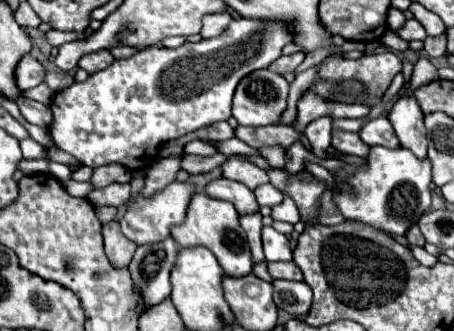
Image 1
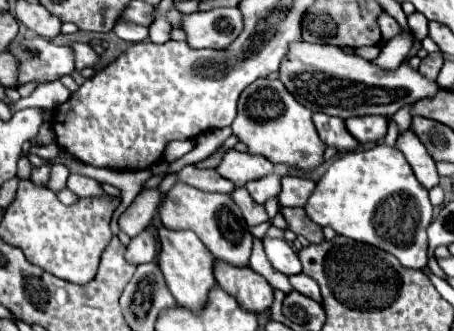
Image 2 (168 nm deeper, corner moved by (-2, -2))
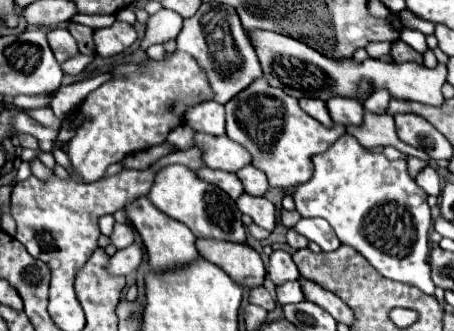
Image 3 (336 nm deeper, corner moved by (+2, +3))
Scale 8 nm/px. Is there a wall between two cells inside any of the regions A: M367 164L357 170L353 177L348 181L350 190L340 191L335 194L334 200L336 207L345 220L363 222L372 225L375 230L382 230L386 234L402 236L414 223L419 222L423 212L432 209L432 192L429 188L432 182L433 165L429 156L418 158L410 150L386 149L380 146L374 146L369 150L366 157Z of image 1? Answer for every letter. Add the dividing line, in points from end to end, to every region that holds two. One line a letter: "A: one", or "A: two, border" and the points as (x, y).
A: one

